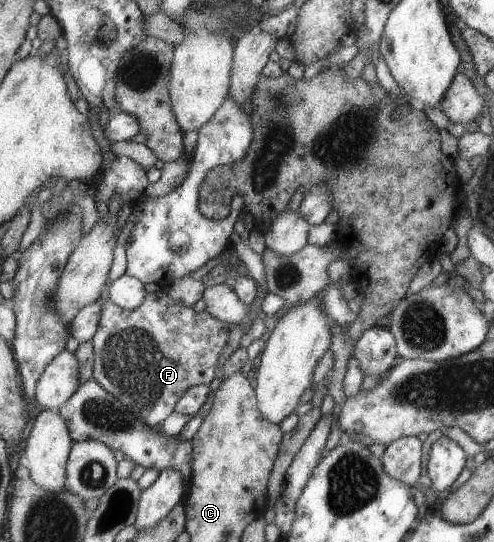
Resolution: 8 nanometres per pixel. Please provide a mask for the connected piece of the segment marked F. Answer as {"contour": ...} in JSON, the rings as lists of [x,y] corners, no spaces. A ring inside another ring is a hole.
{"contour":[[[165,289],[147,293],[135,309],[126,310],[113,305],[110,299],[101,300],[100,318],[92,346],[92,378],[105,392],[124,406],[135,410],[150,427],[158,426],[174,410],[177,400],[194,385],[209,385],[223,348],[227,346],[229,328],[205,310],[195,312],[189,306],[174,302]]]}

